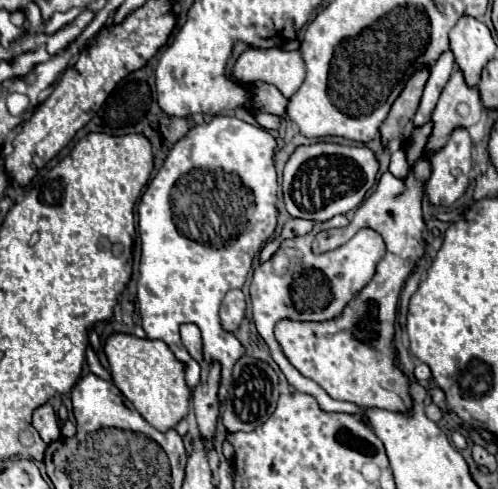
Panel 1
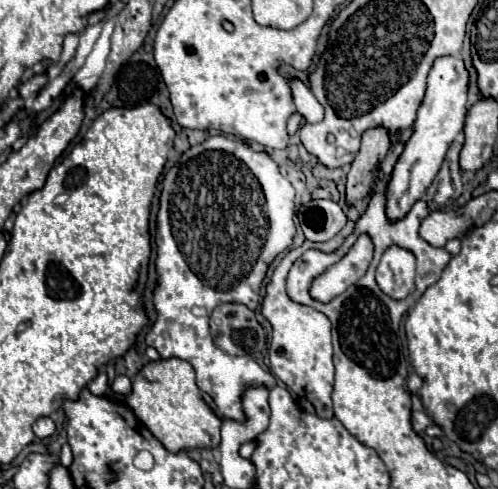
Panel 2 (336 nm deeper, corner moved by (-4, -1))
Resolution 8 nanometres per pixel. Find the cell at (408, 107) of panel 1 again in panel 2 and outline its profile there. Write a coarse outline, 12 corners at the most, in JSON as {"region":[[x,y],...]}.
{"region":[[387,128],[363,134],[347,174],[347,202],[373,190],[381,160],[391,148]]}

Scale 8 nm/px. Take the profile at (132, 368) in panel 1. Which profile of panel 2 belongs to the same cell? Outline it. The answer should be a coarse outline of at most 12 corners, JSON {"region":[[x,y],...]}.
{"region":[[185,360],[147,362],[127,404],[169,452],[220,444]]}

